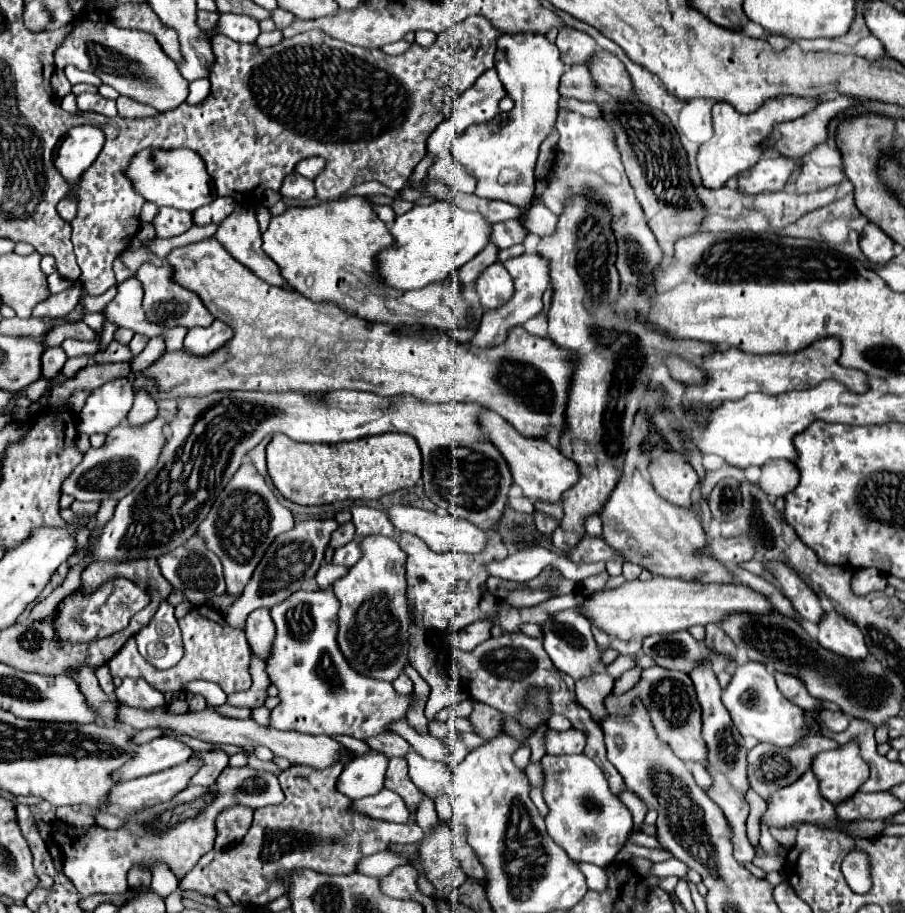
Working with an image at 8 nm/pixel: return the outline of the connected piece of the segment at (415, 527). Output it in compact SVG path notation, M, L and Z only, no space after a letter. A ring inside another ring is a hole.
M391 505L387 509L387 517L395 525L395 529L409 531L409 533L421 537L437 553L443 553L443 551L481 553L481 549L485 549L485 543L487 543L485 531L477 529L473 523L469 523L465 519L457 519L457 517L449 515L449 513L433 513L433 511L427 511L421 507L413 507L413 505Z

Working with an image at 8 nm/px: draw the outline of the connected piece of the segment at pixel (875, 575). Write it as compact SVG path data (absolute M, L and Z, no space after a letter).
M859 569L853 575L853 591L865 595L869 591L883 591L887 587L887 575L877 569Z

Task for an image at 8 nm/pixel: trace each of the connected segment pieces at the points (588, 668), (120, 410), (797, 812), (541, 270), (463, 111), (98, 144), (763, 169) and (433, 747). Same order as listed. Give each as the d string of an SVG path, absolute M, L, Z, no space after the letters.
M563 609L553 613L549 621L541 623L541 631L543 631L543 647L559 671L571 675L573 679L583 679L597 671L601 653L597 651L597 643L593 639L589 621L585 621L585 615L581 615L577 609Z
M121 377L95 389L85 407L77 415L77 431L85 435L109 433L117 427L133 407L131 383Z
M809 769L803 777L799 777L793 785L787 785L785 789L779 789L777 793L773 793L773 797L769 799L767 811L763 813L763 821L769 827L791 827L797 823L813 823L813 825L821 825L821 827L829 827L833 829L837 817L833 817L833 803L829 803L821 793L819 793L819 781L815 777L815 773Z
M533 253L533 255L509 259L509 261L505 261L503 265L505 265L505 269L509 271L509 275L513 277L515 293L513 293L513 297L511 297L505 305L501 305L501 307L497 307L497 309L487 309L487 311L483 313L483 321L481 321L481 325L479 325L479 331L477 331L477 333L473 335L473 339L469 341L469 345L475 345L475 347L479 347L479 349L491 349L491 347L497 347L497 345L505 343L509 329L523 325L527 319L539 315L541 309L543 309L541 297L543 297L543 291L545 291L547 285L549 285L549 271L547 271L547 265L549 265L549 263L547 263L543 257L537 257L537 253Z
M495 69L485 71L467 91L463 91L455 101L453 123L457 133L465 131L473 123L485 123L499 113L499 101L507 97L503 83Z
M77 125L61 141L55 165L69 183L77 183L81 173L97 159L105 145L105 133L95 125Z
M767 157L767 159L761 159L751 169L747 169L747 171L737 175L737 191L743 193L743 195L759 195L763 191L781 191L785 181L793 173L793 169L799 167L799 165L801 165L801 159L793 159L793 161L789 161L785 157Z
M399 719L389 723L387 731L401 735L415 753L419 753L423 759L427 761L439 761L445 763L449 771L453 771L457 765L463 763L463 759L467 757L469 749L461 737L461 733L457 729L453 729L445 739L437 739L431 733L419 733L415 731L407 719Z

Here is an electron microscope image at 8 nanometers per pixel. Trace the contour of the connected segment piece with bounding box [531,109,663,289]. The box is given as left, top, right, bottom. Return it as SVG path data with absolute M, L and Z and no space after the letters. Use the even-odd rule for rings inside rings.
M559 111L555 123L561 139L557 143L557 155L553 161L553 177L549 187L539 195L533 197L533 203L543 203L555 215L559 215L565 207L567 197L575 193L595 193L601 201L607 201L607 207L613 215L613 235L617 237L617 269L621 275L623 285L637 285L639 289L649 289L649 281L653 281L653 269L661 263L663 253L645 225L645 215L637 205L637 197L633 197L633 187L625 181L625 169L621 165L621 155L617 153L617 145L613 145L613 133L601 119L585 117L573 111Z

